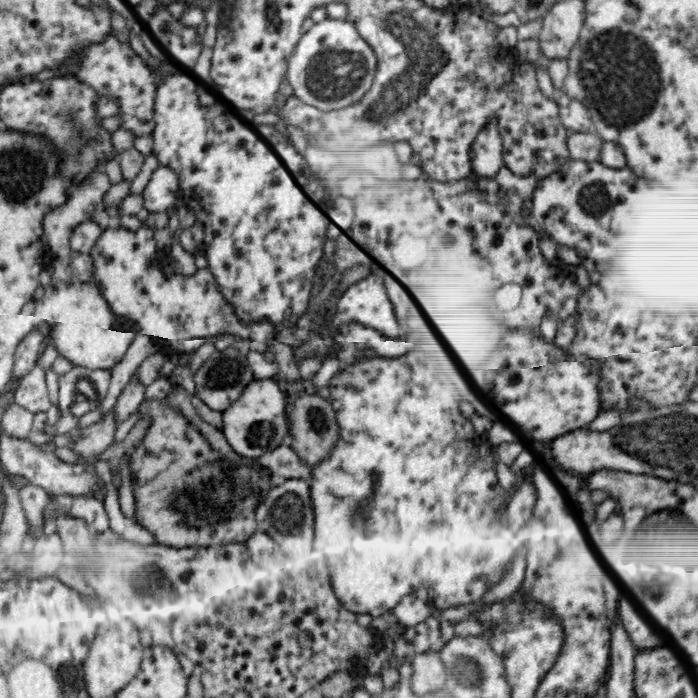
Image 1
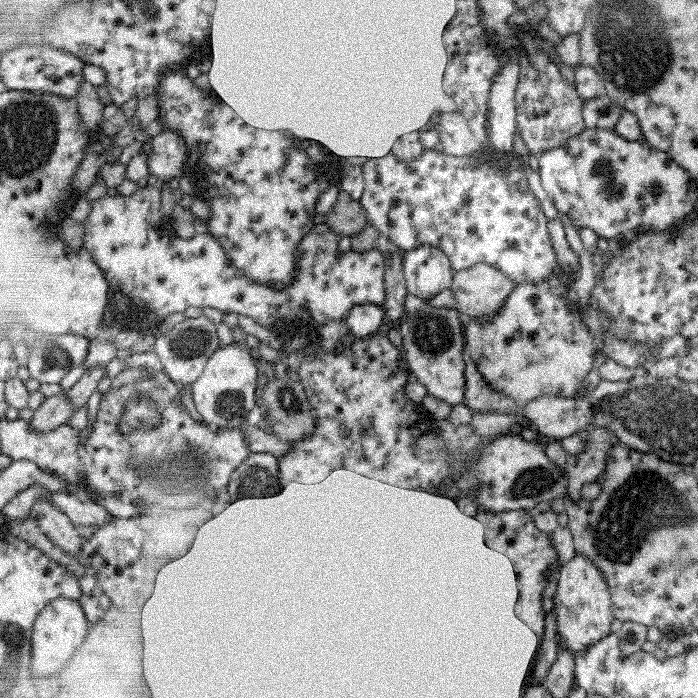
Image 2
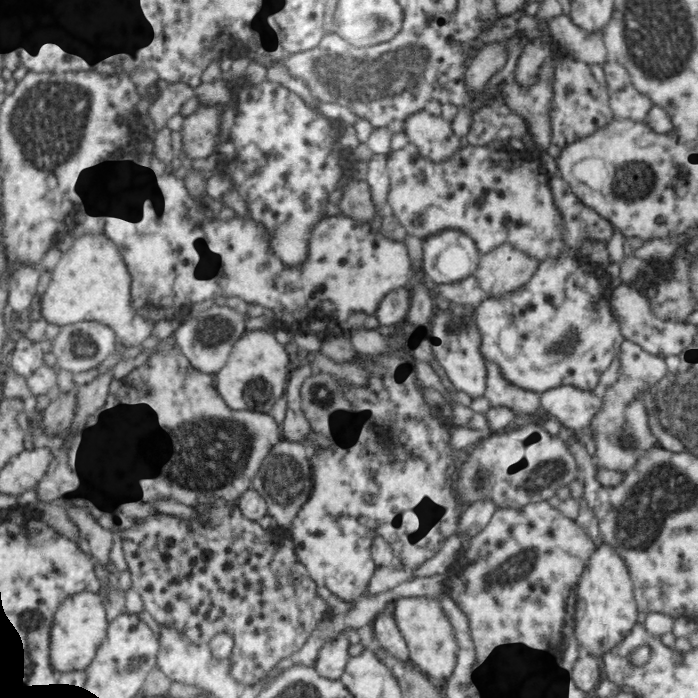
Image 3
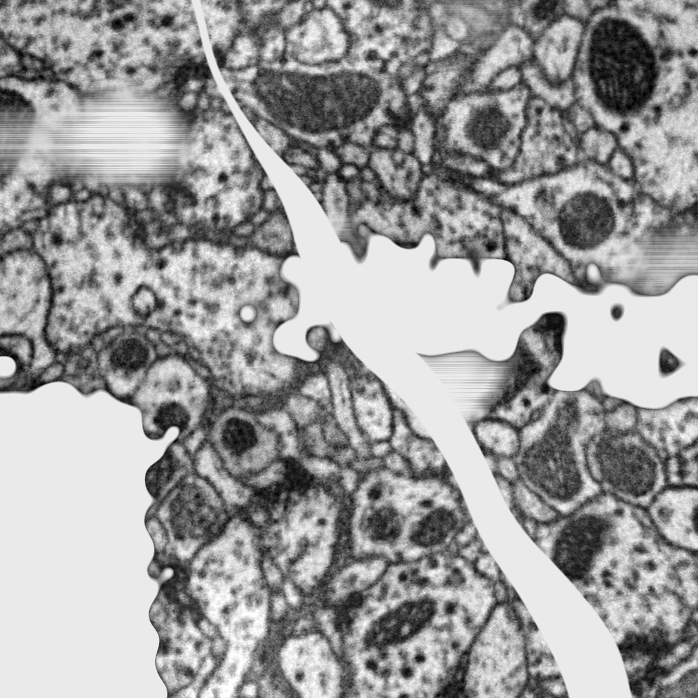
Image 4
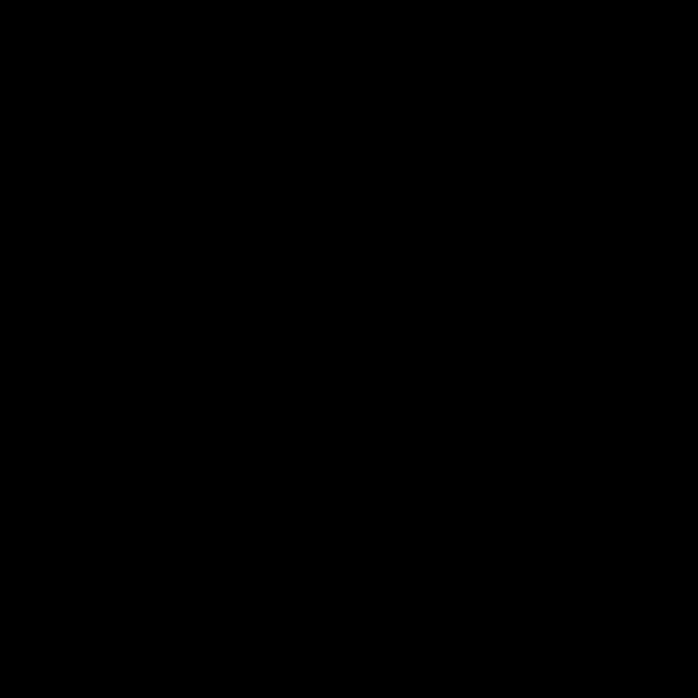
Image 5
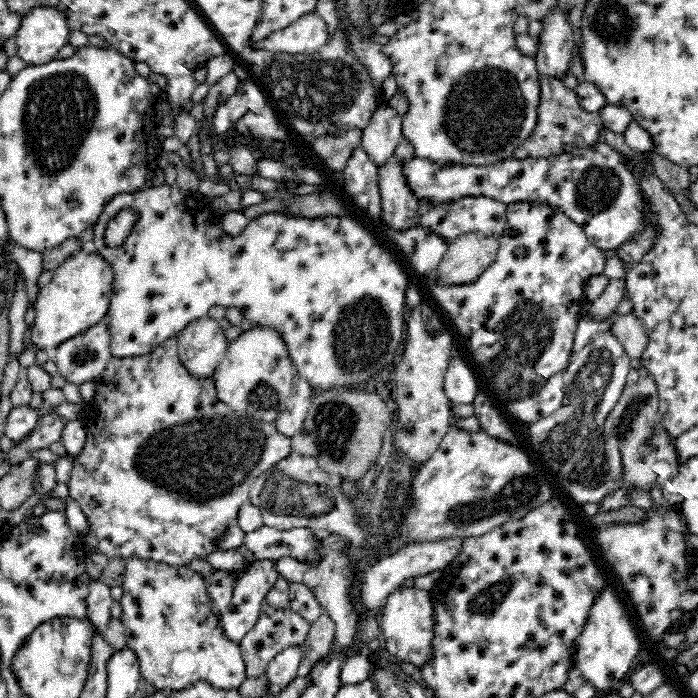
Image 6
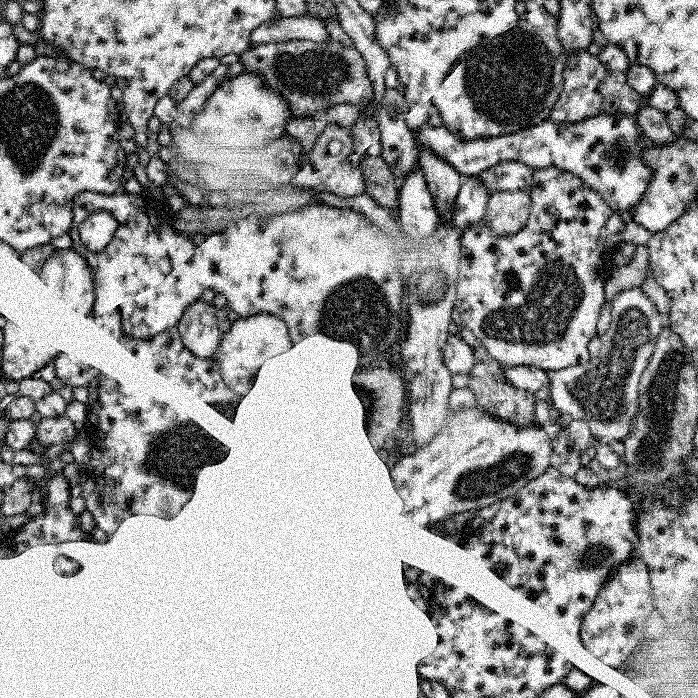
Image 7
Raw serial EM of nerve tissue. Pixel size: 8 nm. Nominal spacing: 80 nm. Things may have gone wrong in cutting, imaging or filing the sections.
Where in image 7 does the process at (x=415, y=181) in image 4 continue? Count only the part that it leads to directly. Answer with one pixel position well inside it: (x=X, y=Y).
(x=443, y=181)

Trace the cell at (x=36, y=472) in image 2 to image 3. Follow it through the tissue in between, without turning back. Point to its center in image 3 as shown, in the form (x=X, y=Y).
(x=26, y=469)

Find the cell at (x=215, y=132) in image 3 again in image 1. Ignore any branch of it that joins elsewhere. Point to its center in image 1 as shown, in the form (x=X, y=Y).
(x=161, y=194)

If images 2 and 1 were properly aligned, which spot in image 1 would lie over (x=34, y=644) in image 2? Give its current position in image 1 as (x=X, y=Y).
(x=86, y=677)

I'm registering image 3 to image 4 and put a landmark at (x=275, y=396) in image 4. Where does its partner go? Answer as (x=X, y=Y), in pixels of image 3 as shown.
(x=362, y=360)

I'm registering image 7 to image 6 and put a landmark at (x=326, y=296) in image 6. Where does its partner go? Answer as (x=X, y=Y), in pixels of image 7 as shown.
(x=313, y=285)

